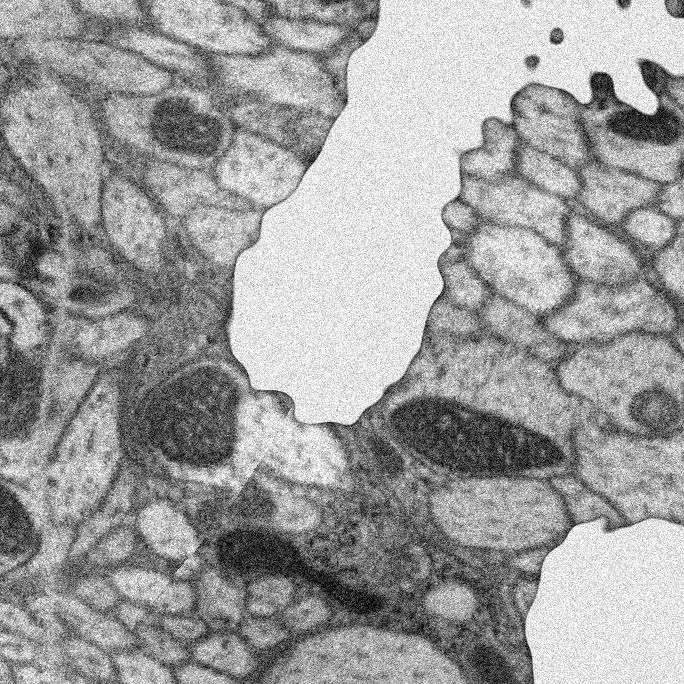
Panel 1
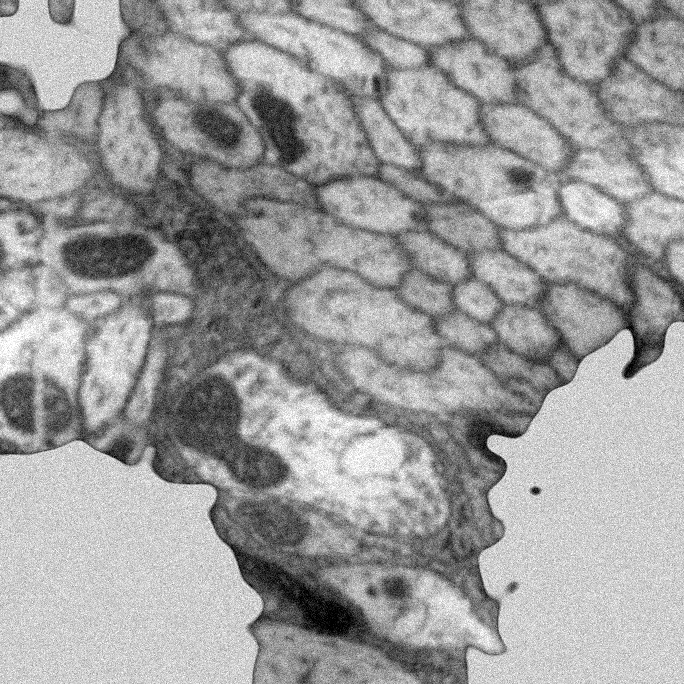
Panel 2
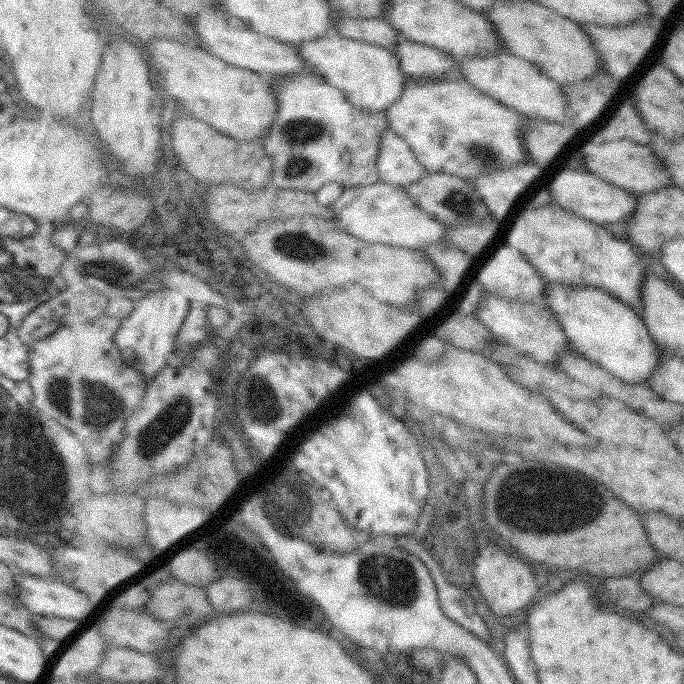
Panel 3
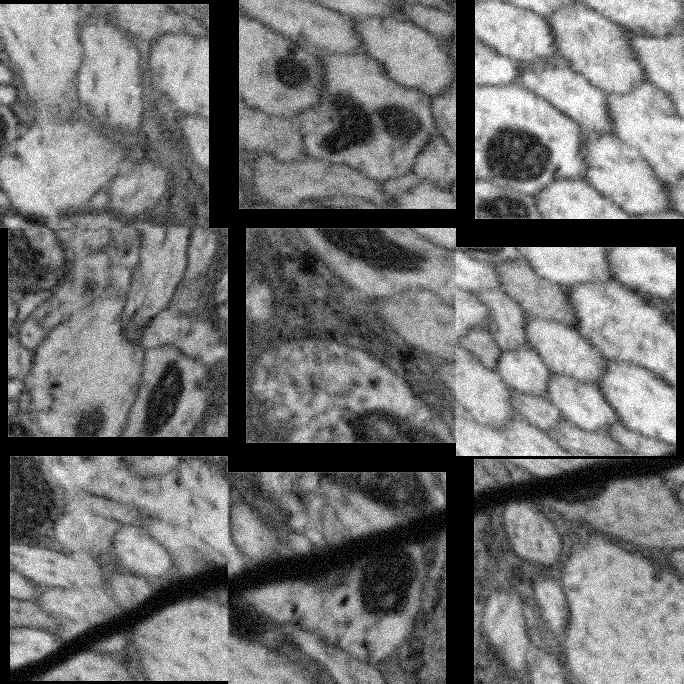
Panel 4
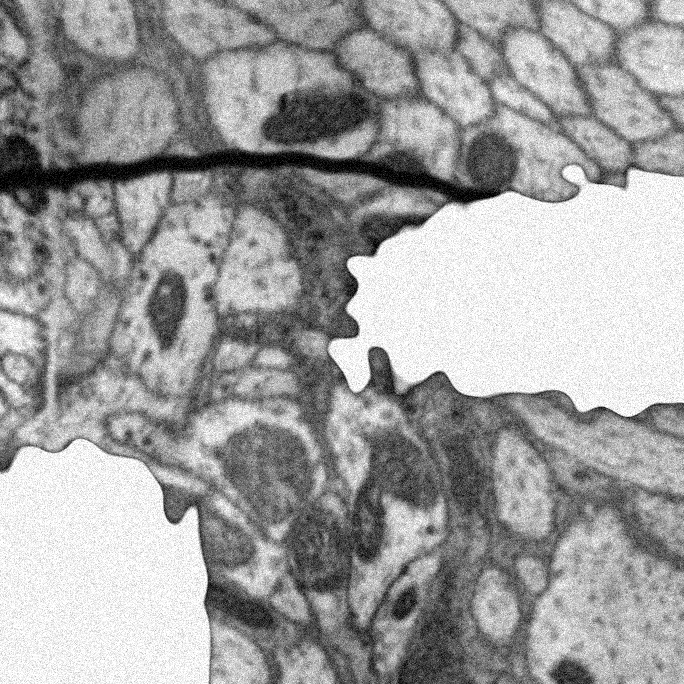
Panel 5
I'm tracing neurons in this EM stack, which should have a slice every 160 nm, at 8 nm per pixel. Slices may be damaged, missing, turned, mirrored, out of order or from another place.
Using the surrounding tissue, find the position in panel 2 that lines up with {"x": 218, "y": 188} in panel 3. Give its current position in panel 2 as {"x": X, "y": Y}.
{"x": 225, "y": 168}

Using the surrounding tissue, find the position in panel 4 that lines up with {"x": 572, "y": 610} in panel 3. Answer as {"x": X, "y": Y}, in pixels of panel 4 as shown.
{"x": 612, "y": 581}

